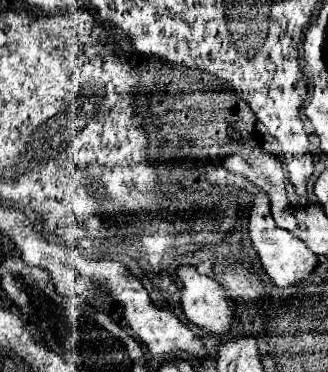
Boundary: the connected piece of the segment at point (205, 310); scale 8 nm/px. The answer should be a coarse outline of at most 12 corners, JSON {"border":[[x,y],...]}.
{"border":[[191,265],[177,269],[185,317],[223,335],[233,323],[231,299]]}

